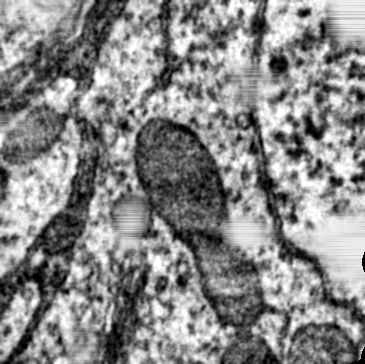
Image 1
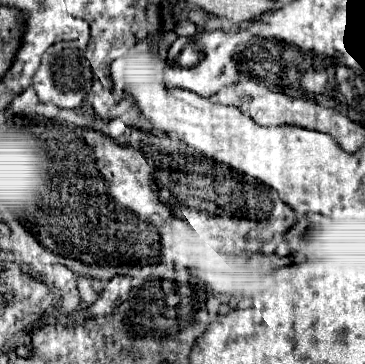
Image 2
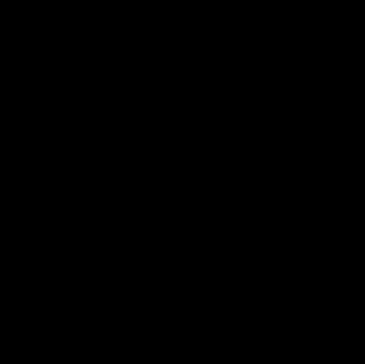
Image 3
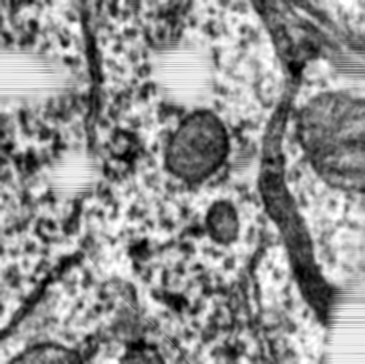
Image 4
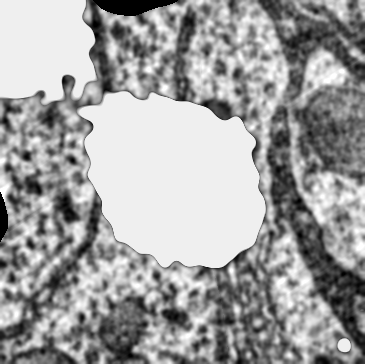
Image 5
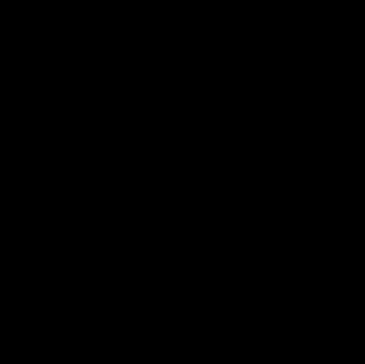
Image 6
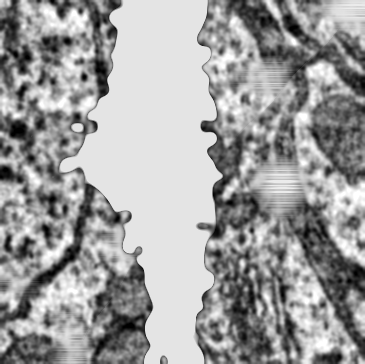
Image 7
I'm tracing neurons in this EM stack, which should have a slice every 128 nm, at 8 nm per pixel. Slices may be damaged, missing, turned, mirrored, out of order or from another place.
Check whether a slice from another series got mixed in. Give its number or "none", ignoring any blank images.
2

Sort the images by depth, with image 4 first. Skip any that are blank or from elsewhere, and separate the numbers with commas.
4, 5, 7, 1

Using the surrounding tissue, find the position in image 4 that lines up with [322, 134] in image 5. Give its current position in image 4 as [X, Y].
[314, 141]

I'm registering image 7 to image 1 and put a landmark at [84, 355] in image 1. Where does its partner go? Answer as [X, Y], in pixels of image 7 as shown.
[288, 345]

